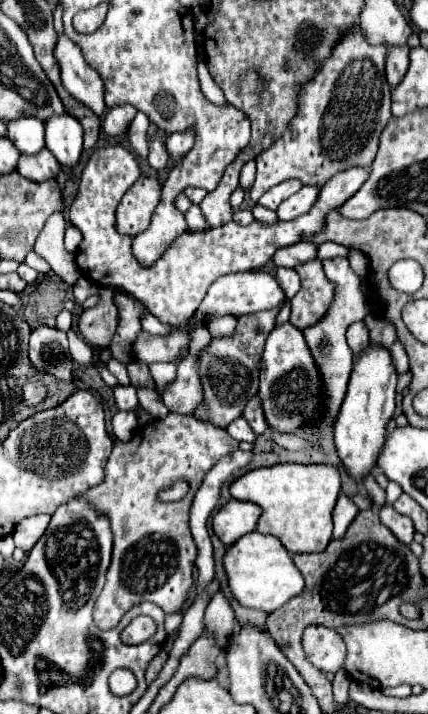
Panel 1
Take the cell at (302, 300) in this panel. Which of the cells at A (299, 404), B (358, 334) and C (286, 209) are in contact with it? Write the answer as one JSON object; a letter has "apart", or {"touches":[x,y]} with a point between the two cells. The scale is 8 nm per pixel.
{"A":{"touches":[294,326]},"B":"apart","C":"apart"}

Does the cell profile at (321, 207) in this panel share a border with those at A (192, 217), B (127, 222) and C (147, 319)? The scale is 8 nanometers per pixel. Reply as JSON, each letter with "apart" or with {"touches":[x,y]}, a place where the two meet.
{"A":{"touches":[199,231]},"B":{"touches":[116,208]},"C":{"touches":[160,321]}}

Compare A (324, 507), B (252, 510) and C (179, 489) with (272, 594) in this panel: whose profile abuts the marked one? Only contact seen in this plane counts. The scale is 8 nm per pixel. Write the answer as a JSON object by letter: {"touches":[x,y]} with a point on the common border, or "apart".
{"A":{"touches":[275,537]},"B":{"touches":[241,537]},"C":"apart"}

